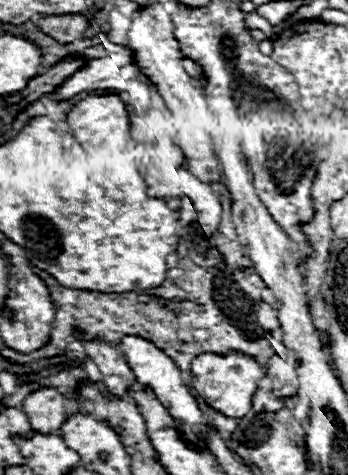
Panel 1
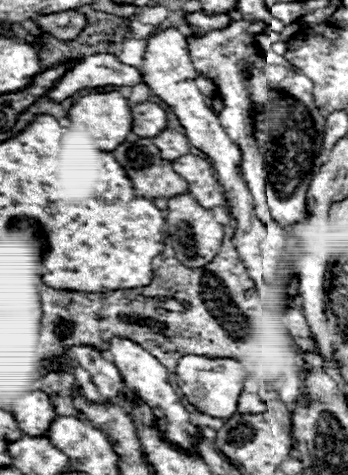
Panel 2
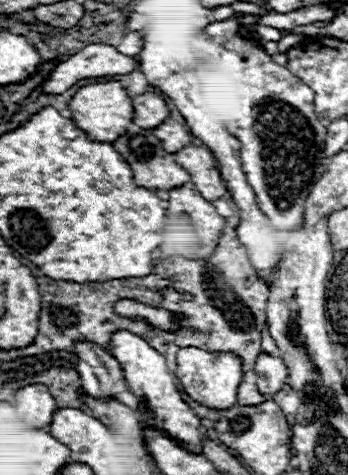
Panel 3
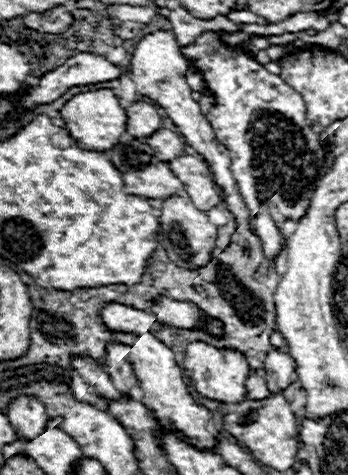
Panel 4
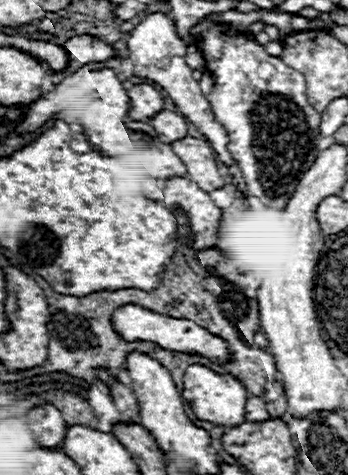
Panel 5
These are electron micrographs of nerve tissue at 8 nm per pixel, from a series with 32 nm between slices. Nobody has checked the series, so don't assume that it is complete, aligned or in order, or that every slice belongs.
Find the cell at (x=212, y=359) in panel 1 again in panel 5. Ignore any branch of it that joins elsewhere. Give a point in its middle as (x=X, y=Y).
(x=220, y=399)

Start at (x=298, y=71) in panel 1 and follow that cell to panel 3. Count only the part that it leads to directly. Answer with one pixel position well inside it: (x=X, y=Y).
(x=336, y=70)

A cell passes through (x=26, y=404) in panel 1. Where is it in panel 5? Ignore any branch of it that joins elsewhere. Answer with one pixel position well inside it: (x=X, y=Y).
(x=48, y=429)

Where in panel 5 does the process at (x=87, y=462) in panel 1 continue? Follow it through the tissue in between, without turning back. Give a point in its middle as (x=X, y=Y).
(x=102, y=458)

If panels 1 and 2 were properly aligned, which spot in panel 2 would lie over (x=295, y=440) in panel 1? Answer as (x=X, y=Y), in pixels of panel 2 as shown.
(x=281, y=419)

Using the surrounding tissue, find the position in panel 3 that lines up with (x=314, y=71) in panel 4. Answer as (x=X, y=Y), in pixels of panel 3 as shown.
(x=323, y=63)

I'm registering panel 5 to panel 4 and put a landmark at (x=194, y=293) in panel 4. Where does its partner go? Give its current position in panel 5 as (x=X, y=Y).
(x=193, y=314)

